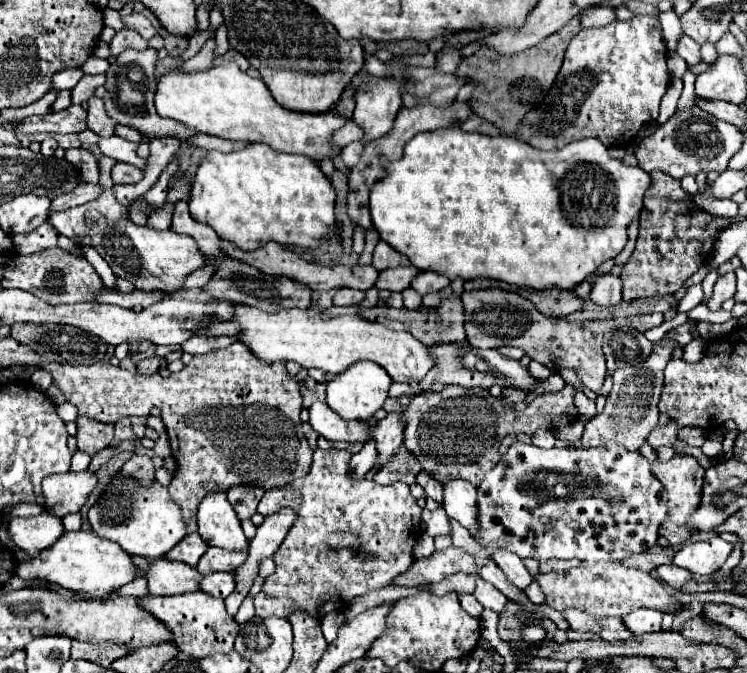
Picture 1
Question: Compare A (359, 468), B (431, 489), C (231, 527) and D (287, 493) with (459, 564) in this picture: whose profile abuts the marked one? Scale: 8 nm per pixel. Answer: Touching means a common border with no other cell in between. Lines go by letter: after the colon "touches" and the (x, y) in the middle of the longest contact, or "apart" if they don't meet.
A: apart
B: apart
C: apart
D: touches (405, 571)

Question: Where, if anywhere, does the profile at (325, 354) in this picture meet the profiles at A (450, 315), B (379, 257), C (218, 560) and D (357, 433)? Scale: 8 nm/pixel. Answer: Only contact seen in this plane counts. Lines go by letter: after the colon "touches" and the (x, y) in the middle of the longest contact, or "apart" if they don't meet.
A: touches (394, 329)
B: apart
C: apart
D: apart

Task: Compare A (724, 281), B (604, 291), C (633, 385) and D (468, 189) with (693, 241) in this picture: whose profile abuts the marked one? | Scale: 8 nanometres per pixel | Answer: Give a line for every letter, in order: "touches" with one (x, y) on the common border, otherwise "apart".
A: apart
B: touches (621, 286)
C: apart
D: touches (644, 194)

